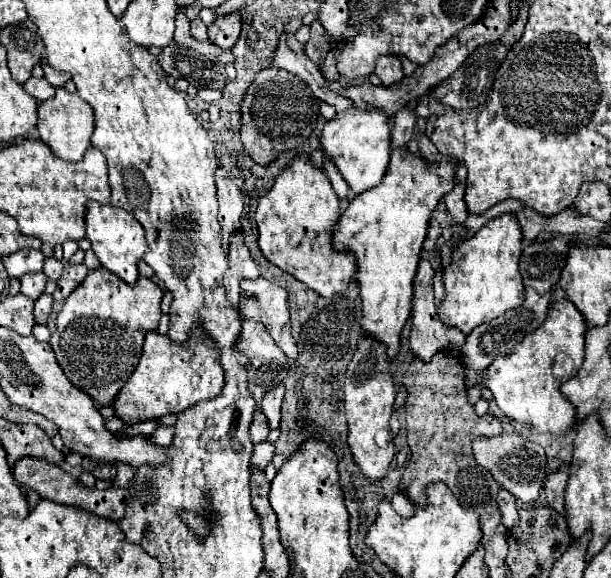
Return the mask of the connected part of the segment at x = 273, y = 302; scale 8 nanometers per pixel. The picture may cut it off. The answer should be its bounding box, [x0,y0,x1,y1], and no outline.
[240,277,296,361]

